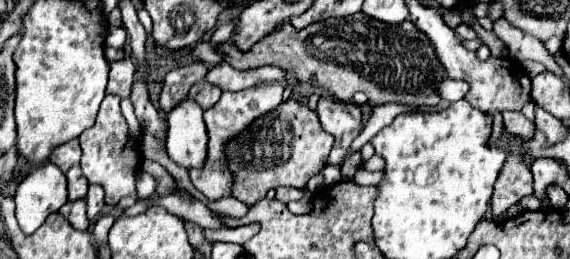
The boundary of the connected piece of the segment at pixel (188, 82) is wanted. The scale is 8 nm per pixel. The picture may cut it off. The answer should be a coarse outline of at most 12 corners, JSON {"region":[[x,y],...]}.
{"region":[[204,63],[178,67],[164,77],[160,111],[188,99],[208,73]]}

